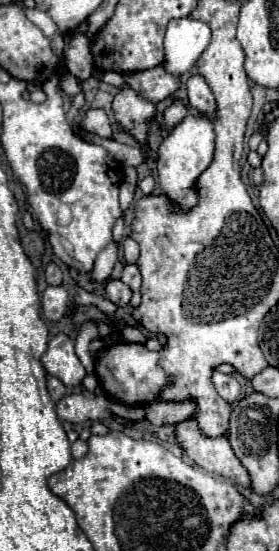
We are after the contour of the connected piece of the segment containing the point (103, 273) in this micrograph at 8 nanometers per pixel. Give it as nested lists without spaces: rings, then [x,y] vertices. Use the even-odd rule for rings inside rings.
[[[110,242],[96,258],[94,262],[94,270],[92,270],[92,280],[96,282],[106,282],[112,274],[112,268],[118,260],[118,246],[114,242]]]

